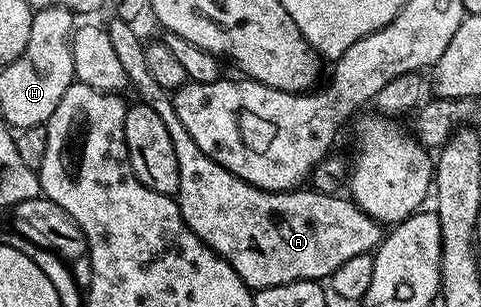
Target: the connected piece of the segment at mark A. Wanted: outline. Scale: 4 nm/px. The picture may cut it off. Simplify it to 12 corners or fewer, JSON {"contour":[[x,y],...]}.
{"contour":[[134,22],[104,28],[163,119],[187,227],[250,291],[328,279],[382,222],[348,196],[272,193],[179,123]]}

